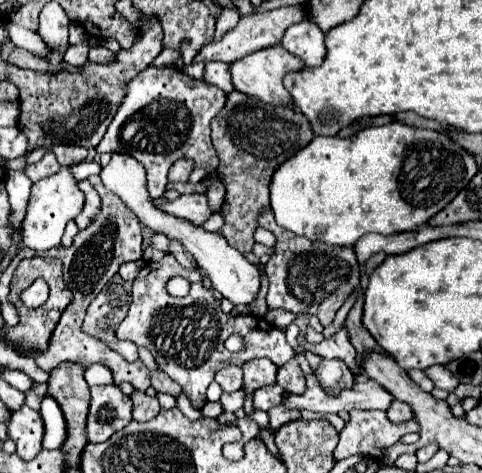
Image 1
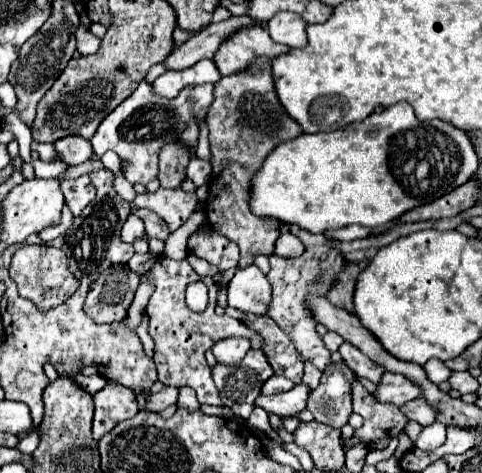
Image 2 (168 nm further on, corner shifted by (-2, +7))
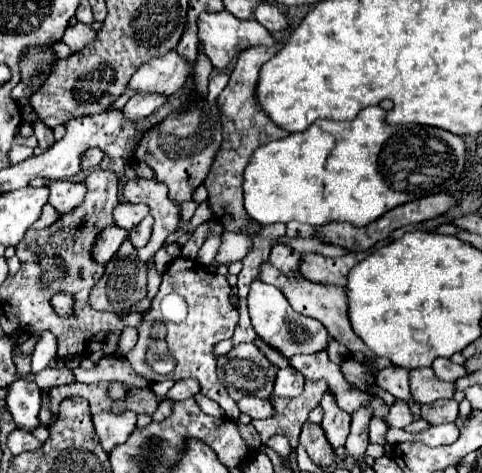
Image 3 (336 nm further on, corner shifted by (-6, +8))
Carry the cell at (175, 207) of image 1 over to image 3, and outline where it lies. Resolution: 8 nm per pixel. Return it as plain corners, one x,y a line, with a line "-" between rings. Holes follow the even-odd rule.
154,178
128,180
122,188
122,196
134,204
138,204
138,202
146,204
150,208
150,216
154,218
152,238
150,238
148,246
138,250
138,258
142,262
146,262
150,256
154,256
160,250
166,236
176,230
176,224
180,222
180,206
176,206
168,198
166,186

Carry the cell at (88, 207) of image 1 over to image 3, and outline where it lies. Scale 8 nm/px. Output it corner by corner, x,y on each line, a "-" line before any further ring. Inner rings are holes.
68,180
50,182
48,190
50,190
48,202
54,206
54,210
58,214
64,214
64,212
70,212
72,208
76,208
82,202
82,196
86,194
84,184
74,184
74,182
68,182

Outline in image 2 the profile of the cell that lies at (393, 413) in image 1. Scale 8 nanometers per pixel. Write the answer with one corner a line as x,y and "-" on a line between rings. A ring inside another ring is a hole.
418,397
418,399
414,399
414,401
408,401
408,403
402,405
400,409
402,409
402,413
404,413
408,419
418,421
418,423
424,425
424,427
436,421
436,411
434,411
434,409
426,403
426,399
422,399
422,397

